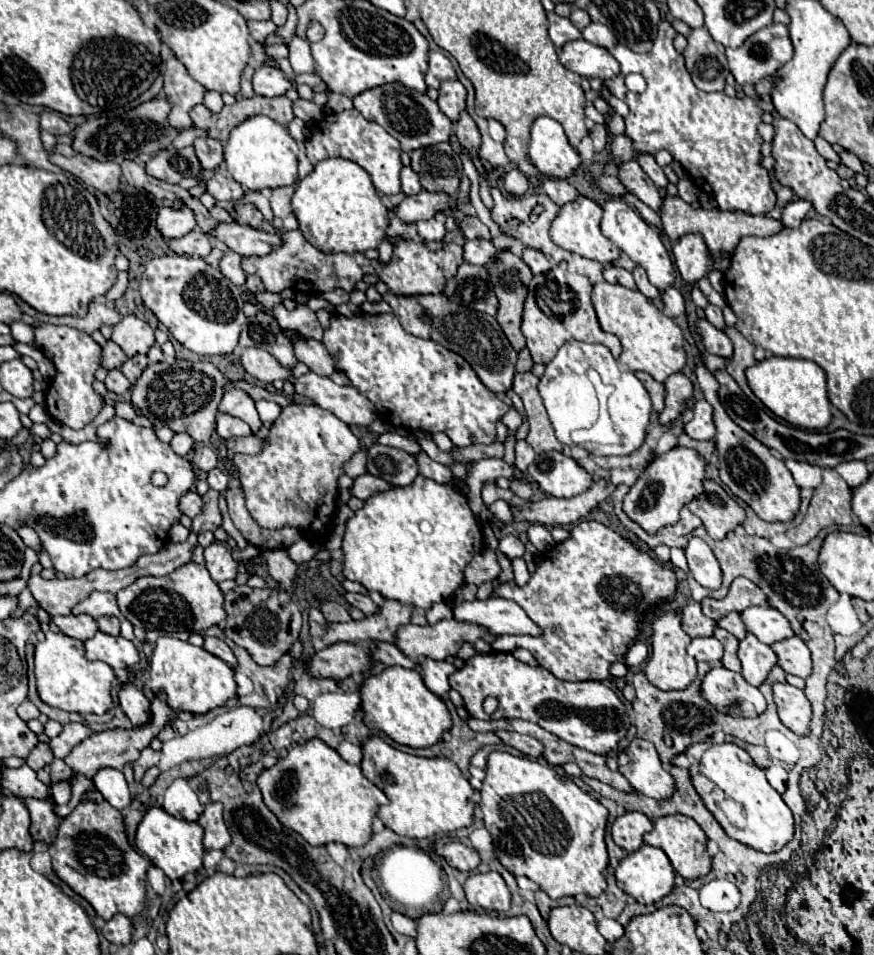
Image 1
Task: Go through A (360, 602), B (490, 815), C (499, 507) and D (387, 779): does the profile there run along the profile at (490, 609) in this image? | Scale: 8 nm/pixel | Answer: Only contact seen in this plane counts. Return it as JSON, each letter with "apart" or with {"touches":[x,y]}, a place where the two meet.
{"A":"apart","B":"apart","C":"apart","D":"apart"}

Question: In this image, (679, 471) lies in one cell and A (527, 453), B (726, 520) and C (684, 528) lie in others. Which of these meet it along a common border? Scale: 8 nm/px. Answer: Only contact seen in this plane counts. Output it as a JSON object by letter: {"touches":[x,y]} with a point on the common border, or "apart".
{"A":"apart","B":{"touches":[700,493]},"C":{"touches":[679,513]}}

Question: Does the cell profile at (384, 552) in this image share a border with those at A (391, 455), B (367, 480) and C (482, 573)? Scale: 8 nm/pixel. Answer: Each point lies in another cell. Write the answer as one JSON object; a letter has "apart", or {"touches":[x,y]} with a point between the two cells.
{"A":{"touches":[406,485]},"B":{"touches":[378,493]},"C":{"touches":[468,563]}}

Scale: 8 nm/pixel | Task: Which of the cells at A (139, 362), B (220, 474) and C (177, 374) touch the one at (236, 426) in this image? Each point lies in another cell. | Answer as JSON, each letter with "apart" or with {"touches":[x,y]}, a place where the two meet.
{"A":"apart","B":"apart","C":{"touches":[216,424]}}

